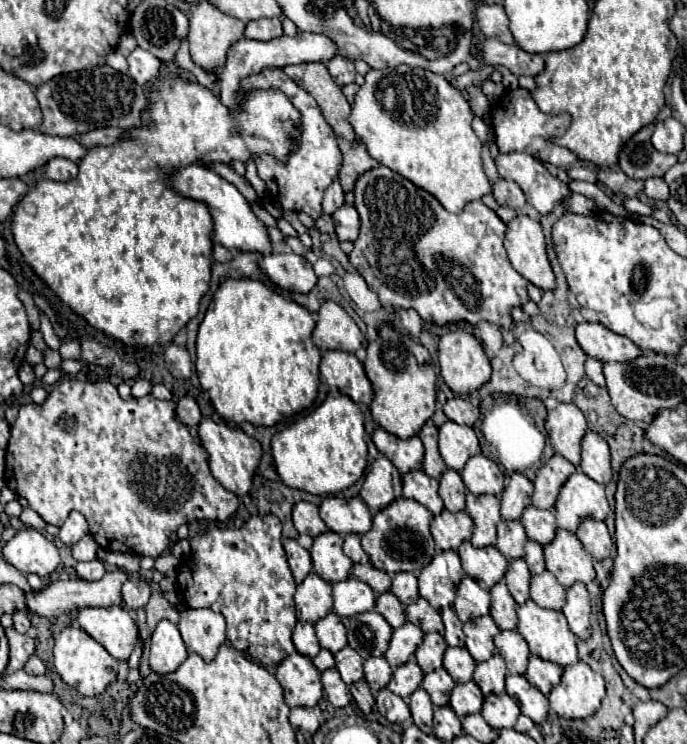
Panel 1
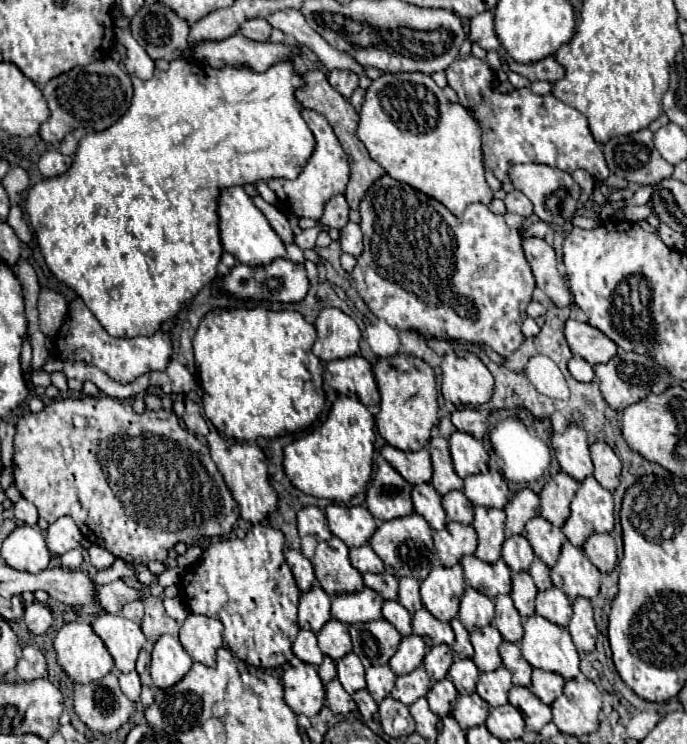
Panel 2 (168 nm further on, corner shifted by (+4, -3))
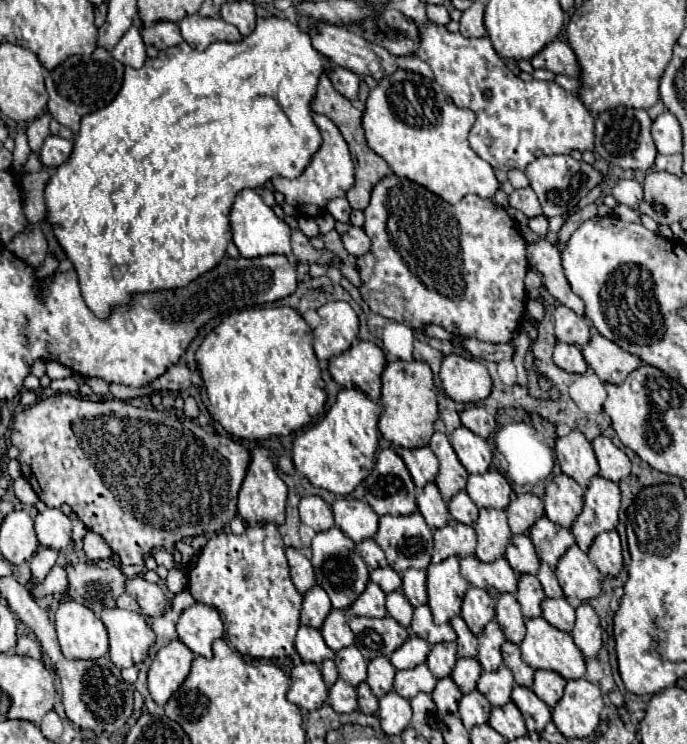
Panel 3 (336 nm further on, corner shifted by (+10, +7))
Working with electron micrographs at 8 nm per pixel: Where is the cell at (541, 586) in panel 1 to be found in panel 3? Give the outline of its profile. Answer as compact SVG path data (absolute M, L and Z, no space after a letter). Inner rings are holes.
M561 596L561 598L543 598L541 610L543 610L543 618L549 624L553 624L559 630L571 632L573 620L575 620L575 608L567 602L565 596Z

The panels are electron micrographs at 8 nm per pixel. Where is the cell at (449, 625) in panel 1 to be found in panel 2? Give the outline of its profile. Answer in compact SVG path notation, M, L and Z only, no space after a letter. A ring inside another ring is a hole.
M453 618L451 620L451 628L455 632L455 644L451 646L453 654L457 658L471 658L473 656L473 646L469 642L469 632L465 630L465 626L457 618Z

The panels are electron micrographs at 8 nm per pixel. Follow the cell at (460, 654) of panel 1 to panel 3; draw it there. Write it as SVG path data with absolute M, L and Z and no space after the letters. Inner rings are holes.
M459 656L453 666L451 678L459 686L459 690L465 694L465 692L475 690L479 674L481 674L481 664L475 658L461 658Z

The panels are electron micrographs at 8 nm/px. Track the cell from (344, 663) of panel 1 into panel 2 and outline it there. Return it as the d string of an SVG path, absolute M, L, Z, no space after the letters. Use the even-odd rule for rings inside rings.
M351 652L347 656L343 656L341 660L335 662L337 664L337 674L339 674L339 682L343 684L343 688L349 694L355 694L357 690L365 688L365 668L361 664L361 660Z

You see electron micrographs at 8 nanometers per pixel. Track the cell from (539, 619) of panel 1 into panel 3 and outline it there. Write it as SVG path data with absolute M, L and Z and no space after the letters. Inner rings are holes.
M527 618L525 620L525 628L527 634L523 638L523 642L519 644L521 648L521 658L525 660L525 664L529 664L535 670L553 670L557 674L561 674L565 680L571 678L581 678L585 674L585 660L581 650L575 646L573 638L569 632L557 630L555 626L551 626L545 618Z

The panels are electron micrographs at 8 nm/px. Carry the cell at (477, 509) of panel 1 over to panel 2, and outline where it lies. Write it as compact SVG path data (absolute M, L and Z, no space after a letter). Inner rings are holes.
M475 506L473 528L479 536L475 556L483 562L497 562L501 558L501 546L505 542L505 514L503 510Z

